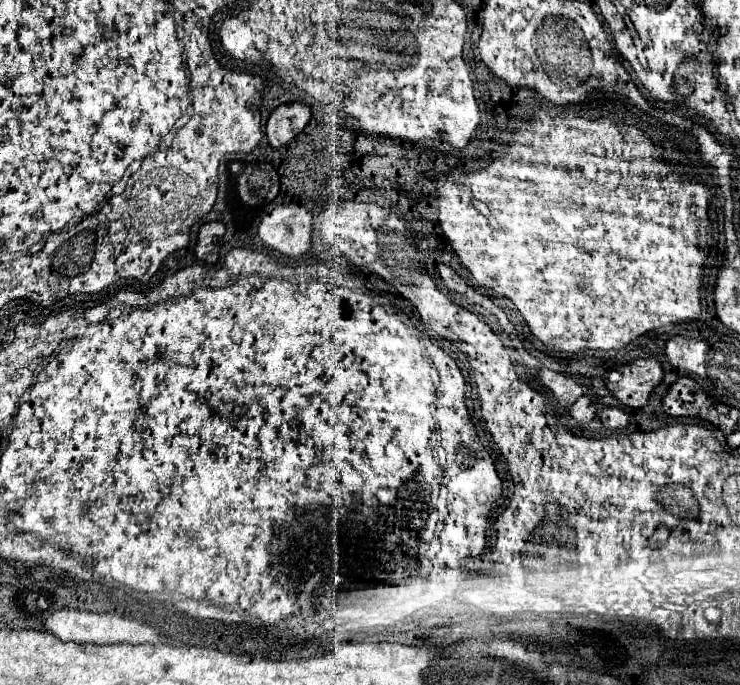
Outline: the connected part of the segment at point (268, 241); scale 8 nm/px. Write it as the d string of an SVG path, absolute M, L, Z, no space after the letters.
M274 206L260 222L262 242L286 256L300 256L310 248L312 214L302 206Z

